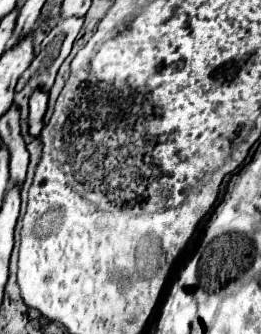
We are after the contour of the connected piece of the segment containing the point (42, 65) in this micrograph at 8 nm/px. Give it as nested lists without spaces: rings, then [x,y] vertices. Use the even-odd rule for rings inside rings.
[[[67,17],[47,33],[47,37],[41,43],[41,53],[29,65],[29,75],[31,75],[29,85],[33,89],[45,87],[45,91],[49,91],[49,87],[53,87],[57,69],[69,55],[71,45],[77,33],[81,31],[81,25],[83,25],[83,17]]]

